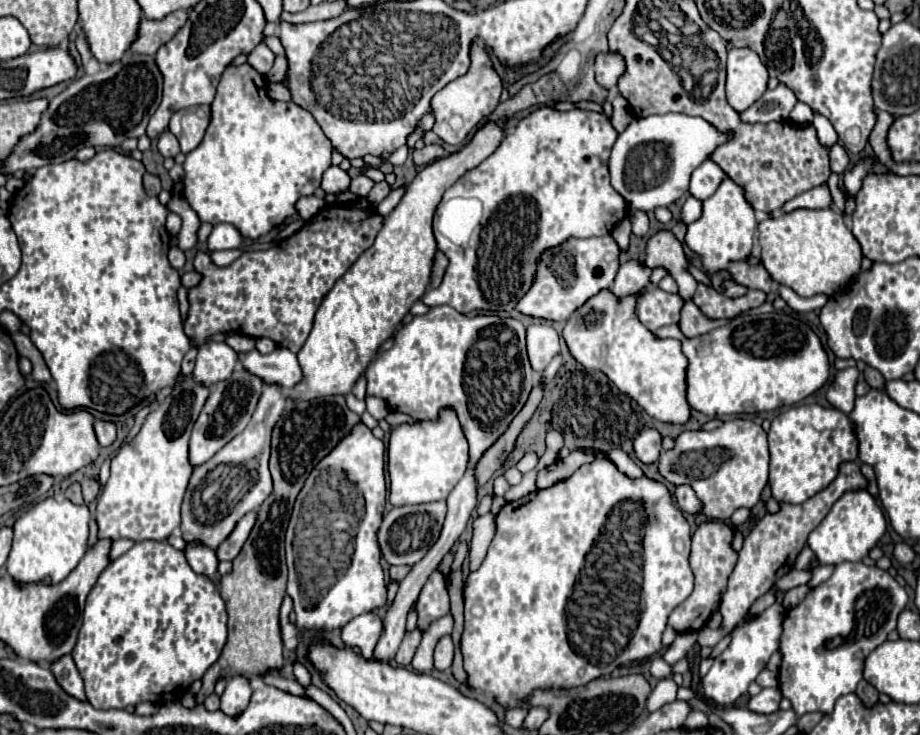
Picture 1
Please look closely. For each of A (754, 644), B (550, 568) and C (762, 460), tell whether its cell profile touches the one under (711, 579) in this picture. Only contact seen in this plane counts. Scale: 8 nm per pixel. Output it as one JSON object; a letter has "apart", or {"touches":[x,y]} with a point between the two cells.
{"A":"apart","B":{"touches":[693,579]},"C":{"touches":[719,520]}}

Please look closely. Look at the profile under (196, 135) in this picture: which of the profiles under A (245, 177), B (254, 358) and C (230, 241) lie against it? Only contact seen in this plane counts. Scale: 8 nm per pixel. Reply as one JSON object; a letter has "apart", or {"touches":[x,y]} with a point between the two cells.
{"A":{"touches":[204,131]},"B":"apart","C":"apart"}

